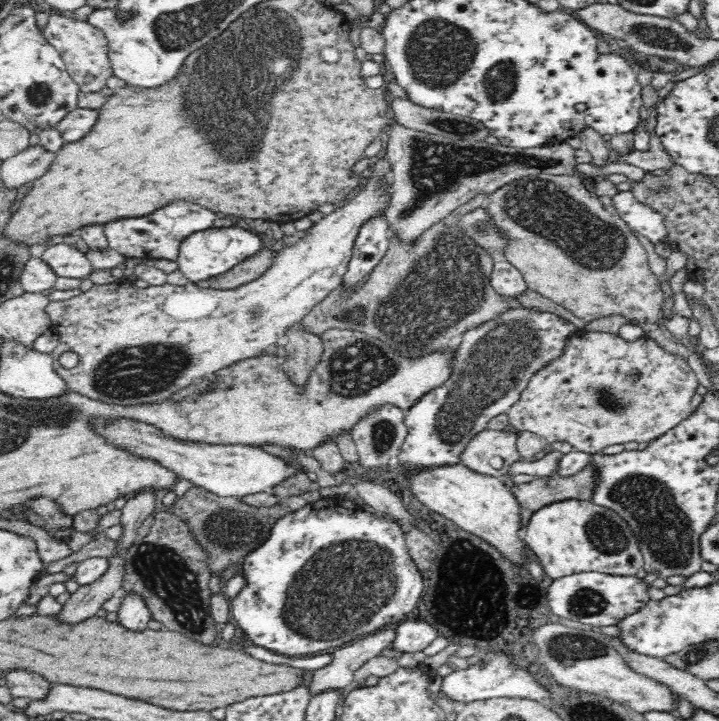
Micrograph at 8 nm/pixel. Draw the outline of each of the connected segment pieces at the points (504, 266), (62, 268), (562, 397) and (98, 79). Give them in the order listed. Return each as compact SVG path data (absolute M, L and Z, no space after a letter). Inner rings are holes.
M508 261L495 263L490 284L498 291L498 294L504 294L504 296L514 299L521 298L530 291L523 274Z
M66 243L48 245L41 259L57 274L66 278L87 278L95 268L81 251Z
M579 330L568 334L562 351L546 366L532 374L518 400L507 411L516 432L527 431L543 436L549 444L566 442L573 450L598 454L603 449L627 442L650 443L688 418L698 378L689 362L666 352L652 338L643 336L630 342L620 334L600 330Z
M72 12L43 14L43 34L55 46L65 61L70 76L80 85L81 92L99 92L107 87L107 80L113 75L109 61L109 44L106 35L89 20L72 17Z

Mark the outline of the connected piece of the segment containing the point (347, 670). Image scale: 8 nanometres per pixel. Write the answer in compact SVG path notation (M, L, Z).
M395 629L376 632L376 634L369 633L358 642L335 649L330 663L312 672L313 679L309 686L311 694L348 686L354 681L356 670L371 658L382 654L382 650L390 648L396 638L395 634Z

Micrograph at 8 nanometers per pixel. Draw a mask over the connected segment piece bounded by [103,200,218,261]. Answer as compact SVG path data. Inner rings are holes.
M179 200L170 202L142 218L125 218L122 221L109 222L108 225L103 226L103 232L108 239L109 247L117 250L124 257L176 261L180 245L185 238L198 232L212 230L216 218L218 216L215 212L203 206Z

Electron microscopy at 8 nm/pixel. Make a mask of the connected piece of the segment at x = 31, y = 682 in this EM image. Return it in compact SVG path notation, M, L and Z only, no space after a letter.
M13 670L5 677L5 686L10 689L12 696L30 698L41 701L47 697L51 689L51 682L43 676L33 672Z

